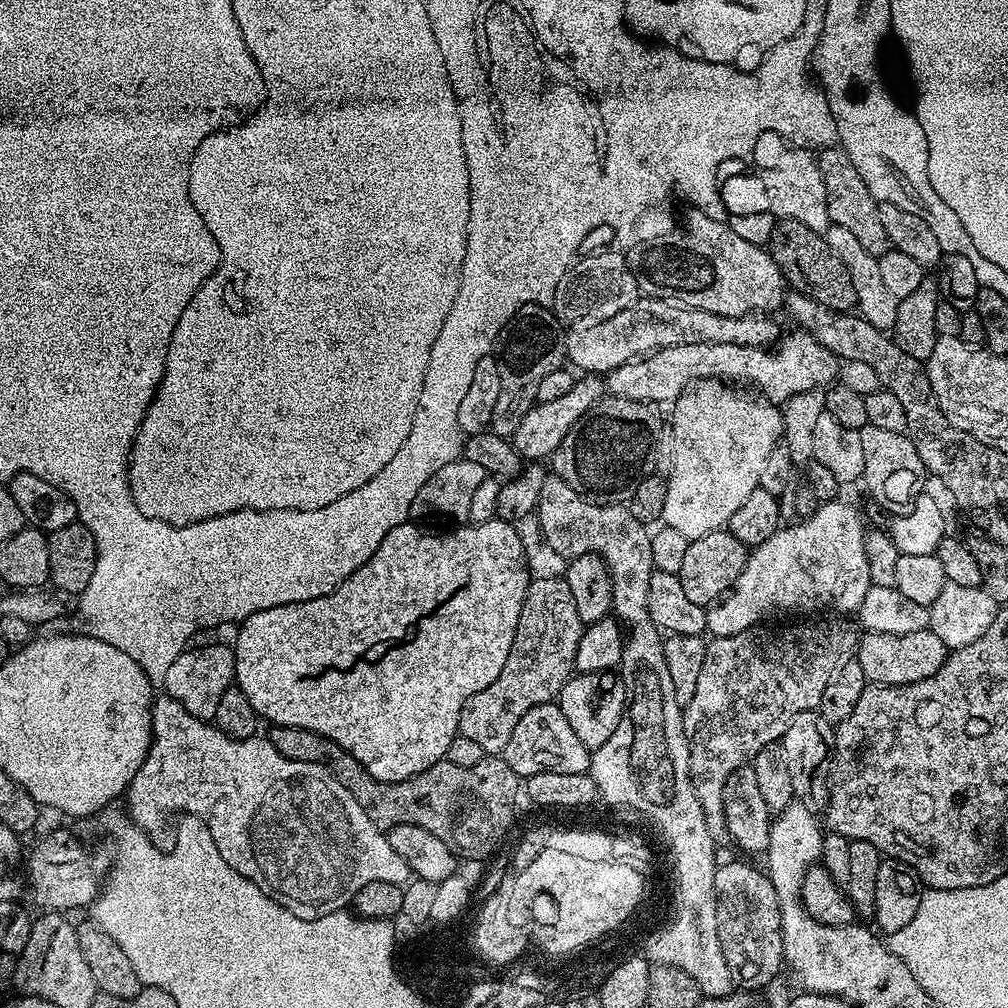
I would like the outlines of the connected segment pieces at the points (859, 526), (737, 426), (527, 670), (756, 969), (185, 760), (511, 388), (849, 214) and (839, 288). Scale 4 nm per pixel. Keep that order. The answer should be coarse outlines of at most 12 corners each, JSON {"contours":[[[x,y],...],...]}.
{"contours":[[[837,498],[749,551],[707,635],[852,614],[866,523]],[[715,378],[674,401],[662,520],[719,532],[784,414]],[[531,581],[502,674],[459,735],[503,753],[518,718],[573,675],[585,625],[570,586]],[[744,860],[714,874],[733,985],[764,990],[784,964],[778,894]],[[152,701],[126,793],[303,920],[410,873],[321,764]],[[527,304],[494,345],[491,431],[511,437],[566,364],[551,307]],[[839,146],[821,148],[829,221],[879,258],[880,204]],[[777,219],[774,262],[795,291],[839,312],[854,282],[821,233]]]}

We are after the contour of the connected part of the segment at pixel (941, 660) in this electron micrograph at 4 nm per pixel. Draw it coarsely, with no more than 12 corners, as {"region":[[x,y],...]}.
{"region":[[931,628],[865,631],[855,660],[868,684],[930,678],[950,649]]}

